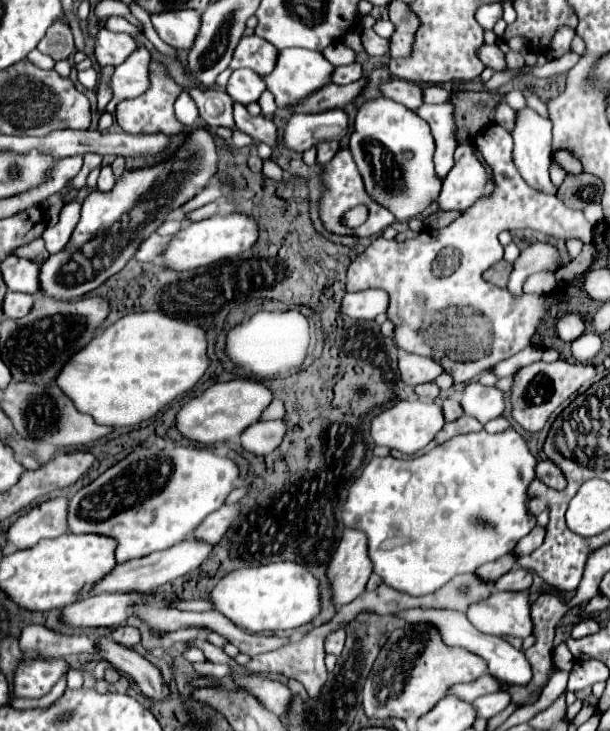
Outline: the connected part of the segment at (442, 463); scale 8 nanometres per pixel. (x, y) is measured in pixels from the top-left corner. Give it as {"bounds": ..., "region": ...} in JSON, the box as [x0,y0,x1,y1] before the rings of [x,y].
{"bounds":[343,427,537,595],"region":[[[513,427],[505,429],[503,433],[479,431],[479,433],[455,435],[449,441],[445,441],[443,445],[437,445],[431,451],[427,451],[419,457],[411,457],[411,459],[373,457],[365,465],[363,473],[349,487],[349,495],[347,495],[345,505],[343,505],[343,523],[347,529],[357,529],[357,531],[363,531],[367,535],[367,549],[369,549],[369,559],[373,563],[373,573],[377,573],[385,585],[389,585],[397,591],[405,591],[409,595],[427,595],[427,593],[437,591],[441,585],[445,585],[455,575],[473,573],[483,563],[495,561],[495,559],[511,553],[513,545],[517,545],[517,541],[521,537],[525,537],[535,527],[535,517],[531,517],[525,509],[525,489],[535,479],[535,465],[537,465],[537,459],[529,453],[525,439]]]}

